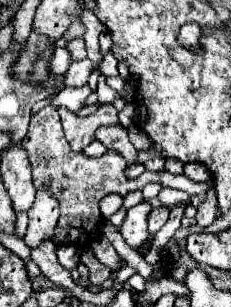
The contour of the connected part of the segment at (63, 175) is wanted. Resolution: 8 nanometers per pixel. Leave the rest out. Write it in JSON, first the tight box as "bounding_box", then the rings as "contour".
{"bounding_box":[20,105,212,251],"contour":[[[50,105],[40,109],[36,115],[32,115],[30,129],[20,145],[28,153],[28,159],[32,165],[34,187],[36,189],[44,187],[60,203],[60,219],[54,229],[54,243],[56,245],[74,245],[80,251],[88,249],[94,243],[94,239],[98,237],[98,231],[102,225],[102,215],[100,215],[98,203],[108,193],[128,193],[128,191],[142,189],[146,183],[160,181],[166,187],[184,189],[190,195],[202,195],[212,185],[212,179],[208,183],[194,183],[184,175],[172,177],[168,171],[166,173],[144,171],[140,177],[128,179],[124,175],[124,169],[126,169],[124,159],[120,155],[116,155],[116,151],[112,151],[112,149],[106,155],[96,157],[96,159],[88,157],[84,153],[74,153],[68,149],[68,141],[64,137],[62,125],[60,125],[58,111],[56,111],[56,107],[50,107]]]}

